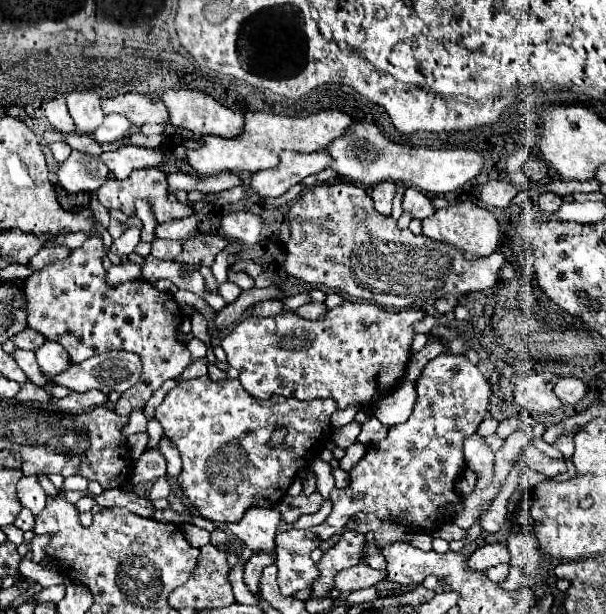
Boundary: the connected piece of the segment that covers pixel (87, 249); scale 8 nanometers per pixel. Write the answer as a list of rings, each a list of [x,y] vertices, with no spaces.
[[[100,236],[88,238],[80,248],[72,250],[68,258],[32,274],[24,284],[24,292],[30,302],[30,328],[46,334],[48,340],[60,342],[68,350],[72,362],[78,364],[108,350],[130,350],[140,354],[144,372],[138,383],[116,402],[116,412],[128,418],[132,410],[144,408],[148,398],[166,380],[178,378],[192,362],[192,356],[186,344],[176,338],[182,310],[174,302],[174,296],[170,292],[160,292],[140,278],[114,288],[108,286],[104,282],[106,270],[102,264],[105,250]]]

